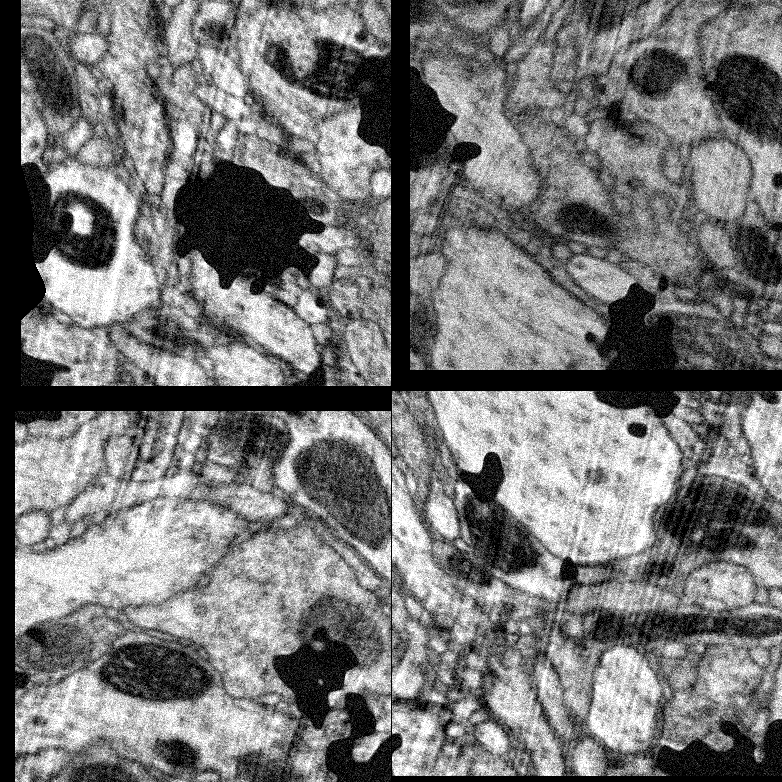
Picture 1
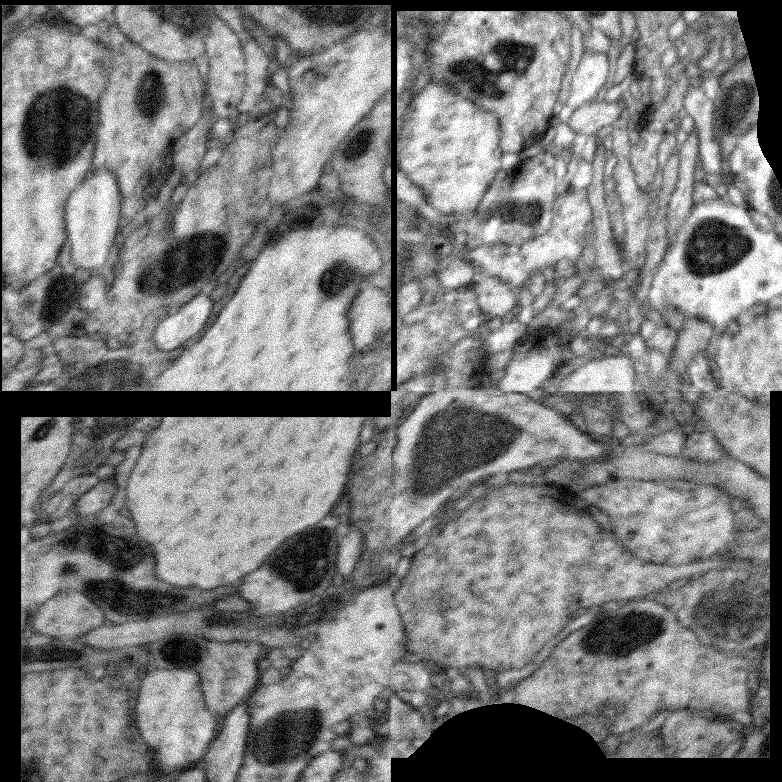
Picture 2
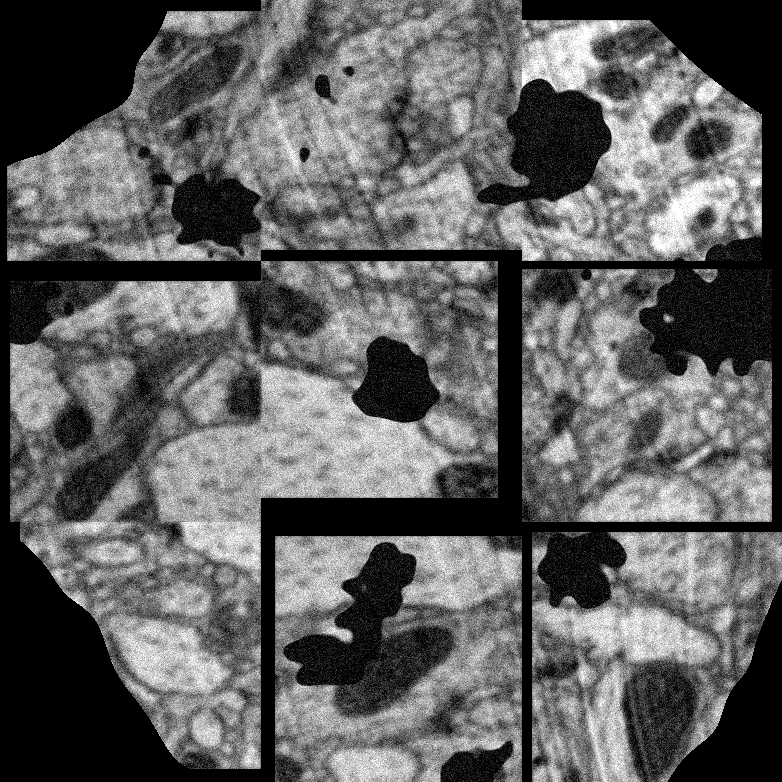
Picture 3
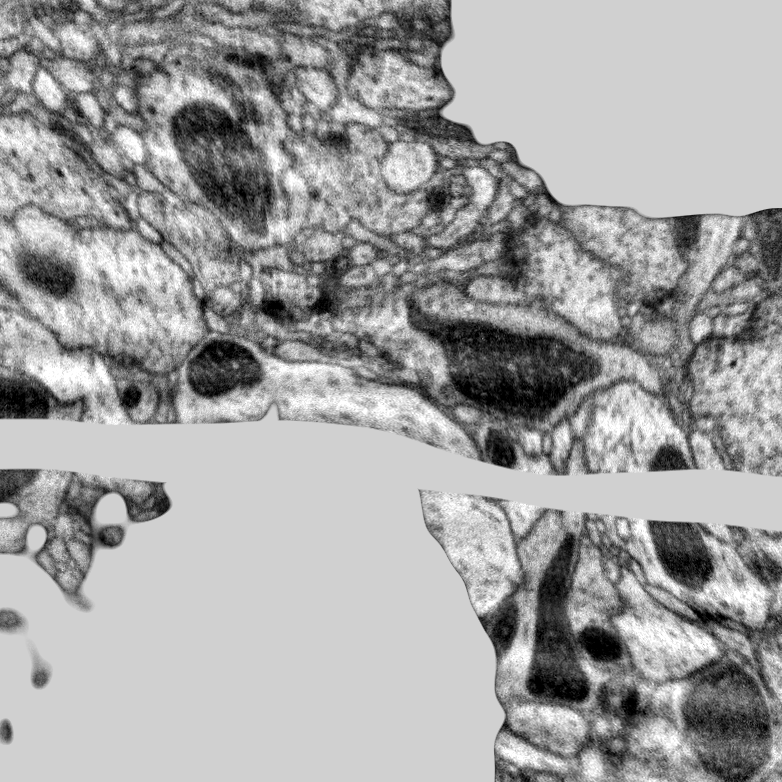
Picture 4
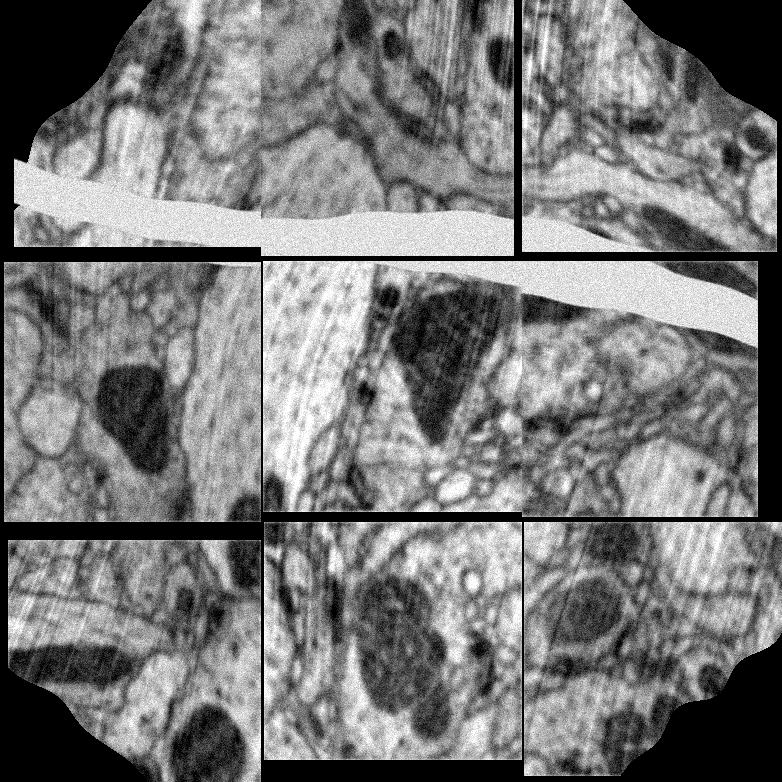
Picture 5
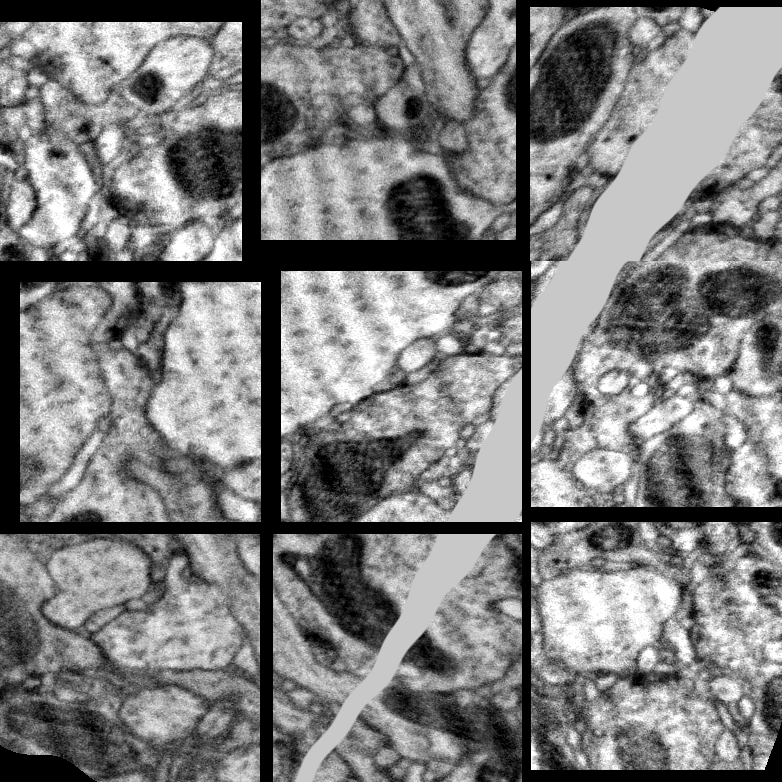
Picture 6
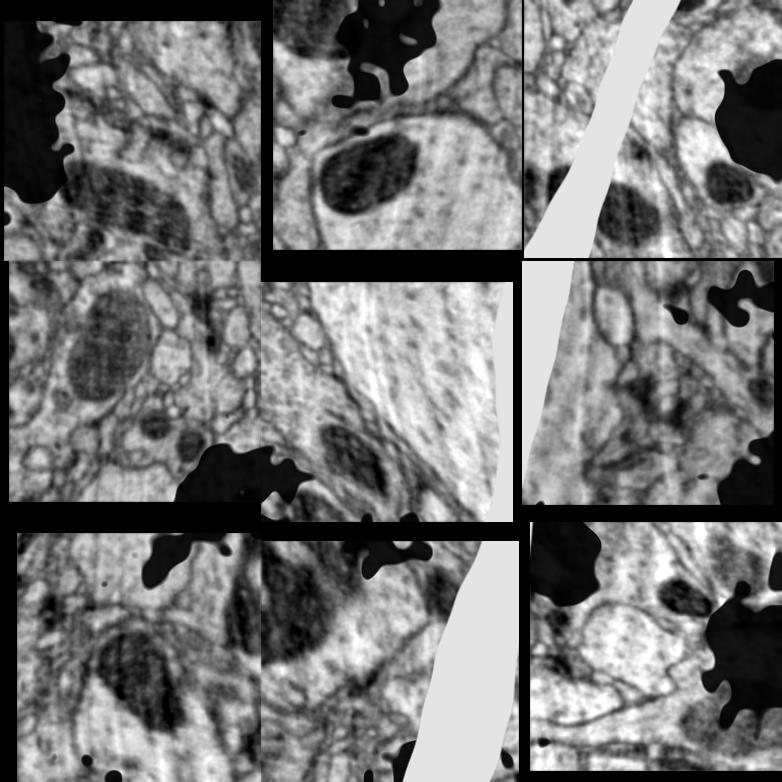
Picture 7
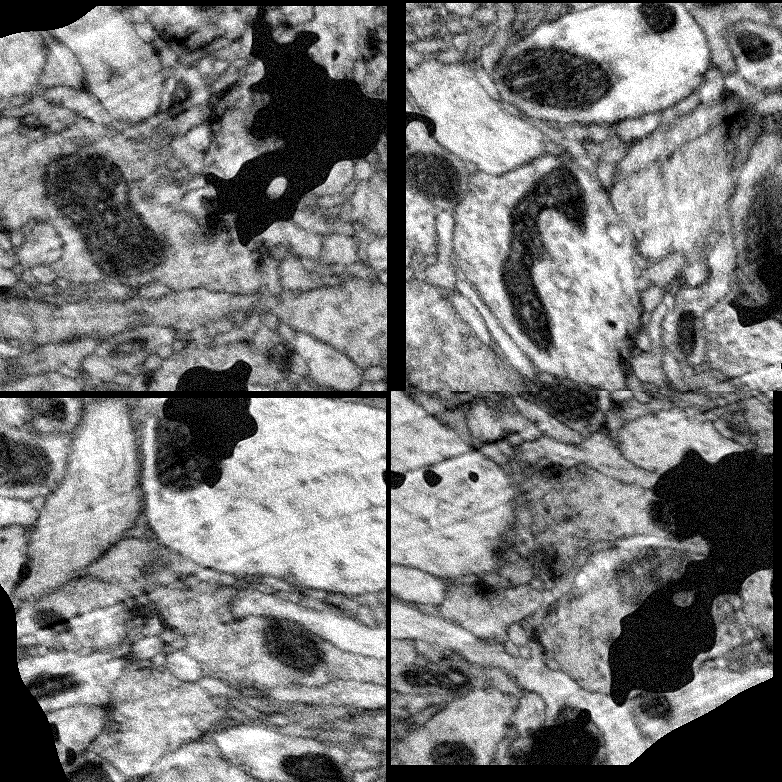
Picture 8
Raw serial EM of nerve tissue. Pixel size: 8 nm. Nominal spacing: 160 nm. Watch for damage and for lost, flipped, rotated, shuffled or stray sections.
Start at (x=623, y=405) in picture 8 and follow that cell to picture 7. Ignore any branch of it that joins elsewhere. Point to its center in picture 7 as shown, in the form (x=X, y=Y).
(x=633, y=566)

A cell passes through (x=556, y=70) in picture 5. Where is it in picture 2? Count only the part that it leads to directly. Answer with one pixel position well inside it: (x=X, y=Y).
(x=319, y=771)

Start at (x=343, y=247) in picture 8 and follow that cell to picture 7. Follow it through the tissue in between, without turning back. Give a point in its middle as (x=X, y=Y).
(x=236, y=334)

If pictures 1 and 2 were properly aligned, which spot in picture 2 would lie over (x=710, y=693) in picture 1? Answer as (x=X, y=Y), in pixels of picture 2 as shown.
(x=68, y=715)

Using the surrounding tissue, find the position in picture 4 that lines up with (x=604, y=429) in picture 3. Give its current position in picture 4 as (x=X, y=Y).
(x=231, y=269)

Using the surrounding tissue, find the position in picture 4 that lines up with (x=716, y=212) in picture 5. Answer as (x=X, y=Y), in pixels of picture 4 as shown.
(x=740, y=222)

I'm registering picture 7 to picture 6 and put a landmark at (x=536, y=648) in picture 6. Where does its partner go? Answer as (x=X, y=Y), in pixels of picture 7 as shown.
(x=161, y=594)

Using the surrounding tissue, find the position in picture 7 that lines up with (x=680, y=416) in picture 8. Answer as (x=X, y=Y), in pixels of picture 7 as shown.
(x=591, y=665)

